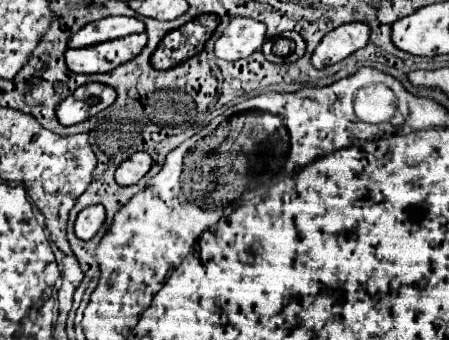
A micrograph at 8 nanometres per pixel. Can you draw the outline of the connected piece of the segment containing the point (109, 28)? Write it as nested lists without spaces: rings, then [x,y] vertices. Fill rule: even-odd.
[[[106,17],[100,21],[88,23],[78,33],[74,33],[68,41],[68,47],[90,47],[96,43],[120,39],[120,37],[142,33],[142,31],[144,31],[144,23],[136,17],[134,19],[132,17]]]

